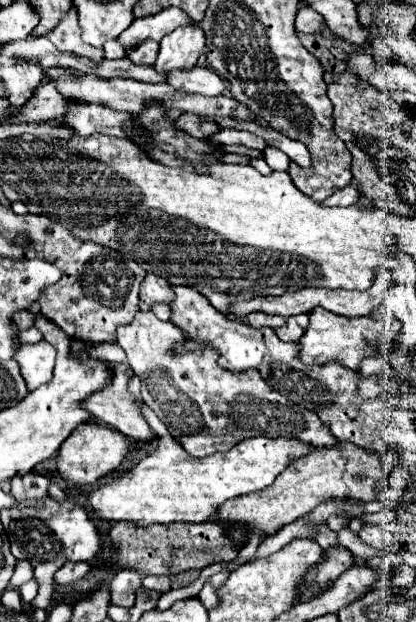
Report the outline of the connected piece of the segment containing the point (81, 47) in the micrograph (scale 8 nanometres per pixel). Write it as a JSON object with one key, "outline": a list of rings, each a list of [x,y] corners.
{"outline":[[[71,3],[69,13],[57,23],[57,27],[43,37],[47,37],[61,51],[73,51],[75,55],[89,57],[91,61],[101,61],[103,59],[103,49],[91,47],[81,39],[81,29],[77,25],[77,11],[75,11],[73,3]]]}

